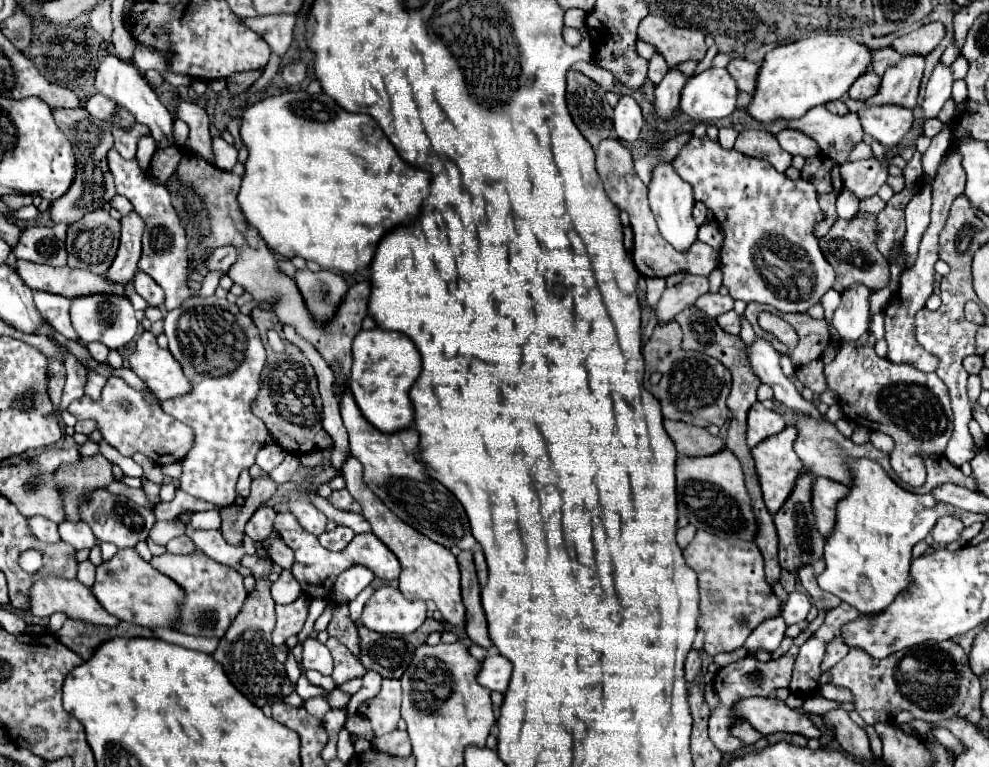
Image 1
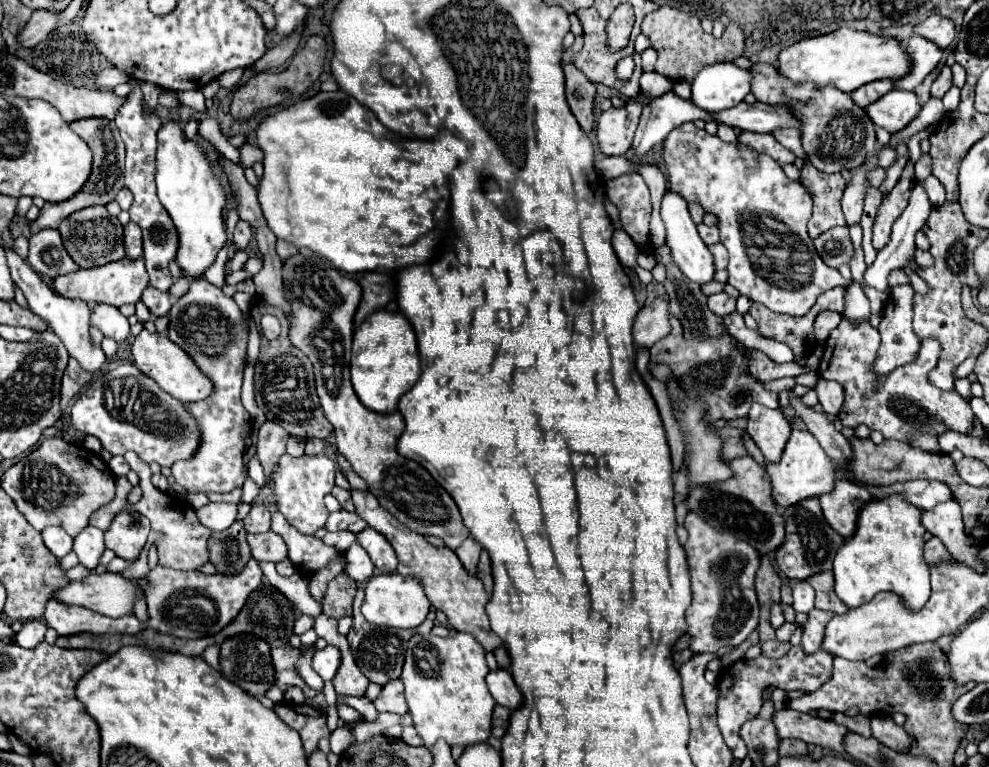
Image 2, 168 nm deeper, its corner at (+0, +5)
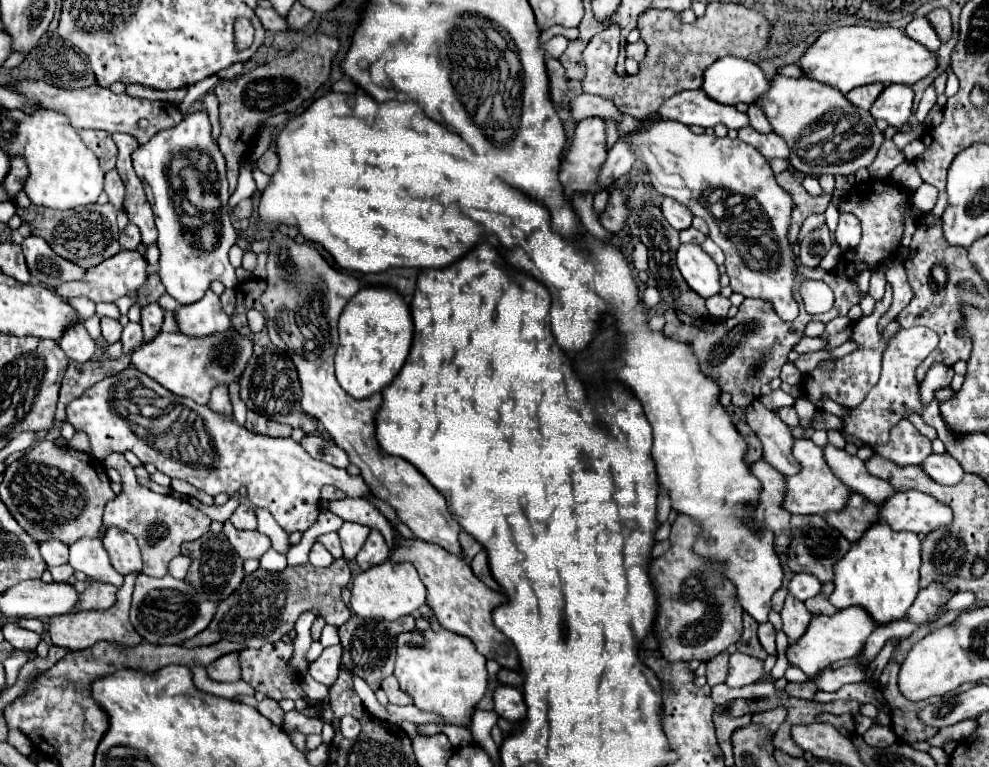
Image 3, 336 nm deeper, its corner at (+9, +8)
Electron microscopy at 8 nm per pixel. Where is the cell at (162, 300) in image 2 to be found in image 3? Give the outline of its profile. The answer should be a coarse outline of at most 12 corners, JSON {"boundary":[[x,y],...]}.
{"boundary":[[158,302],[142,306],[144,340],[152,340],[162,324]]}

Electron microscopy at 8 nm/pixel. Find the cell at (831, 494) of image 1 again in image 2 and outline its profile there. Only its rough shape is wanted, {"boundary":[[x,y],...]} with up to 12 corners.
{"boundary":[[847,479],[821,497],[827,523],[843,537],[857,529],[857,509],[873,501]]}

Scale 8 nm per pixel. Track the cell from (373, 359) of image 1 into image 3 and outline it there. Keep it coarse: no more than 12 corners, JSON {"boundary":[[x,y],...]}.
{"boundary":[[364,286],[338,324],[336,378],[382,392],[412,344],[408,304]]}

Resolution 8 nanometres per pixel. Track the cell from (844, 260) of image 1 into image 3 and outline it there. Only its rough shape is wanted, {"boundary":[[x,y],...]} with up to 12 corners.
{"boundary":[[828,226],[800,242],[800,264],[816,268],[832,248]]}

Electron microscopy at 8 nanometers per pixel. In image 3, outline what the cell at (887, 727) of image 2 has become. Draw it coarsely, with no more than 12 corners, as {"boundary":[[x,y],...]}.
{"boundary":[[872,724],[864,734],[866,744],[884,748],[898,738],[892,728]]}

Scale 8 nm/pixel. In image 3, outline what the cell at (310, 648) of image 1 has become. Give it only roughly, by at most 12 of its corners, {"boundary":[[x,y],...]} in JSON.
{"boundary":[[340,646],[324,648],[308,672],[314,680],[332,686],[340,668]]}

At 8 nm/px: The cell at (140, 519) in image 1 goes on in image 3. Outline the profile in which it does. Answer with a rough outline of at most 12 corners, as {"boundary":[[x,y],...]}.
{"boundary":[[110,526],[104,548],[118,574],[142,570],[130,532]]}

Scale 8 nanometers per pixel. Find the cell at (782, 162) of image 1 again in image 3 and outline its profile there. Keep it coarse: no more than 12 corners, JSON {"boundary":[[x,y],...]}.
{"boundary":[[750,126],[738,138],[764,158],[788,158],[790,150],[778,134],[760,134]]}

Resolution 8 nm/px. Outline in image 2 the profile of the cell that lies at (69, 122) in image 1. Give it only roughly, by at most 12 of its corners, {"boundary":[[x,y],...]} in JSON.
{"boundary":[[107,119],[73,121],[93,151],[85,187],[45,203],[31,233],[55,229],[71,213],[107,205],[123,189],[125,145]]}

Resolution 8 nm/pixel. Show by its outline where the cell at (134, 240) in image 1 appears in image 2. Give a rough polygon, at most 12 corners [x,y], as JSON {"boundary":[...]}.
{"boundary":[[135,223],[125,227],[127,257],[143,253],[141,229]]}

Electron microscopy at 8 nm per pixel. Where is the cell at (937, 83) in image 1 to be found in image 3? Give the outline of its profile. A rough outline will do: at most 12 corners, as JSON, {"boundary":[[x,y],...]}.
{"boundary":[[840,214],[836,242],[840,248],[856,248],[862,236],[854,214]]}

